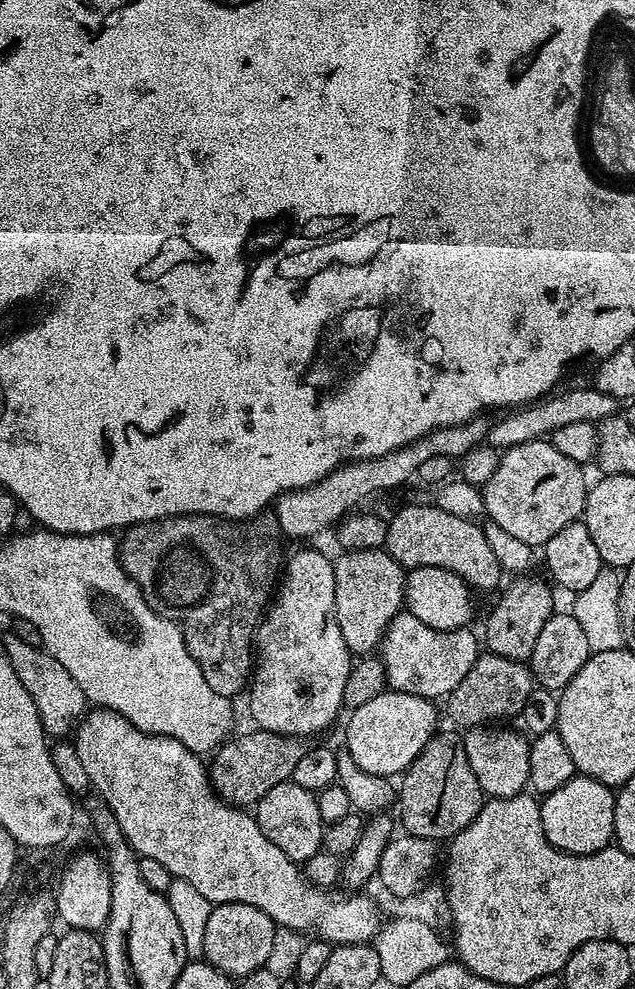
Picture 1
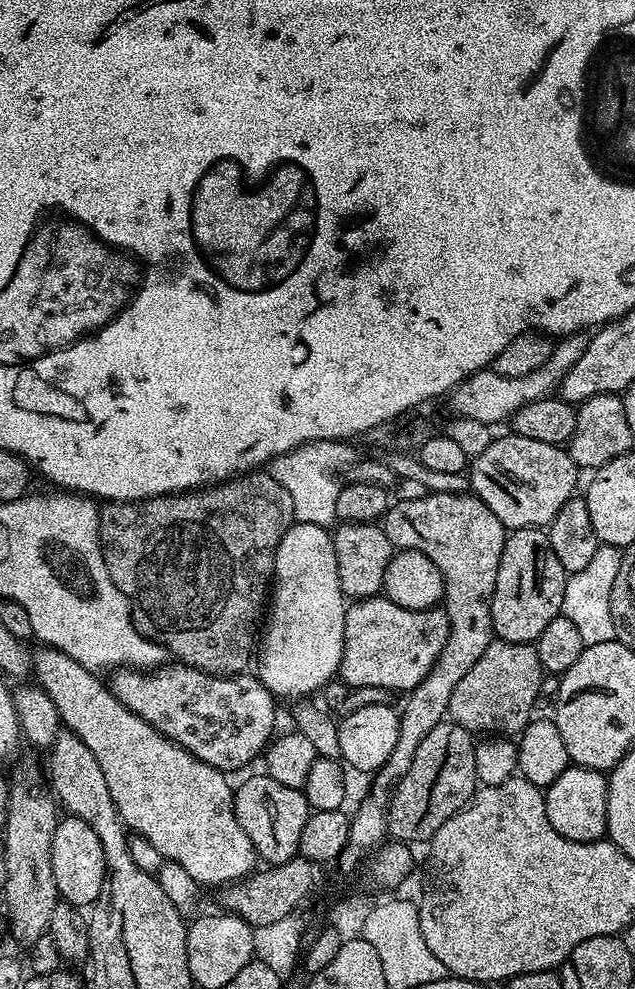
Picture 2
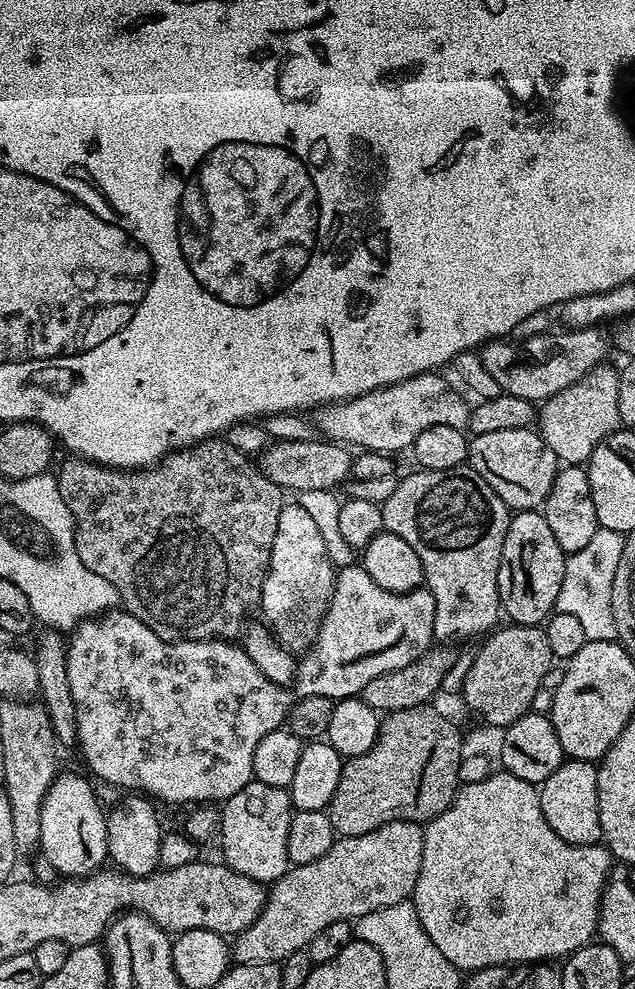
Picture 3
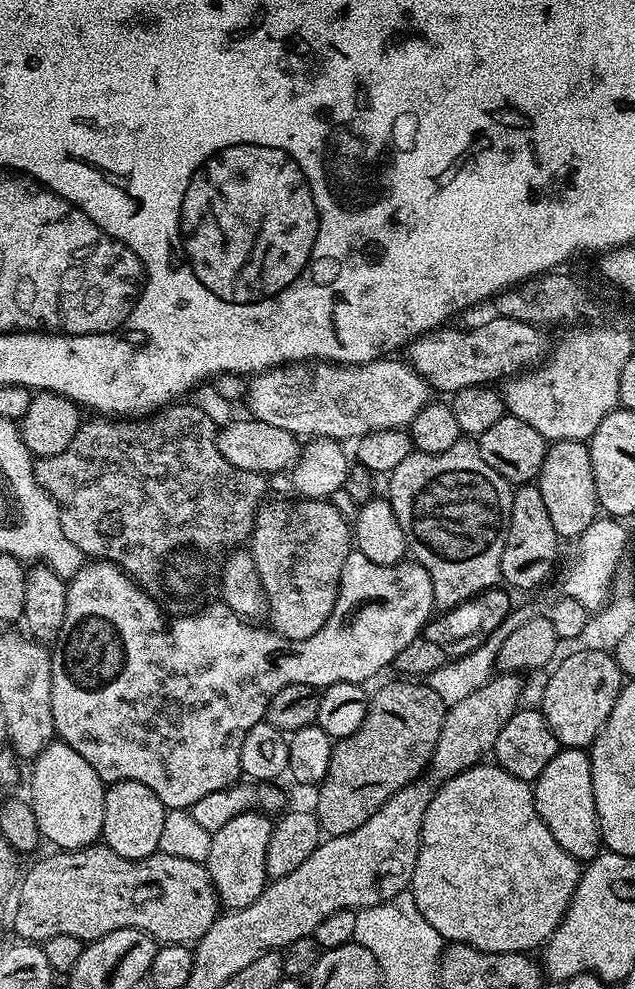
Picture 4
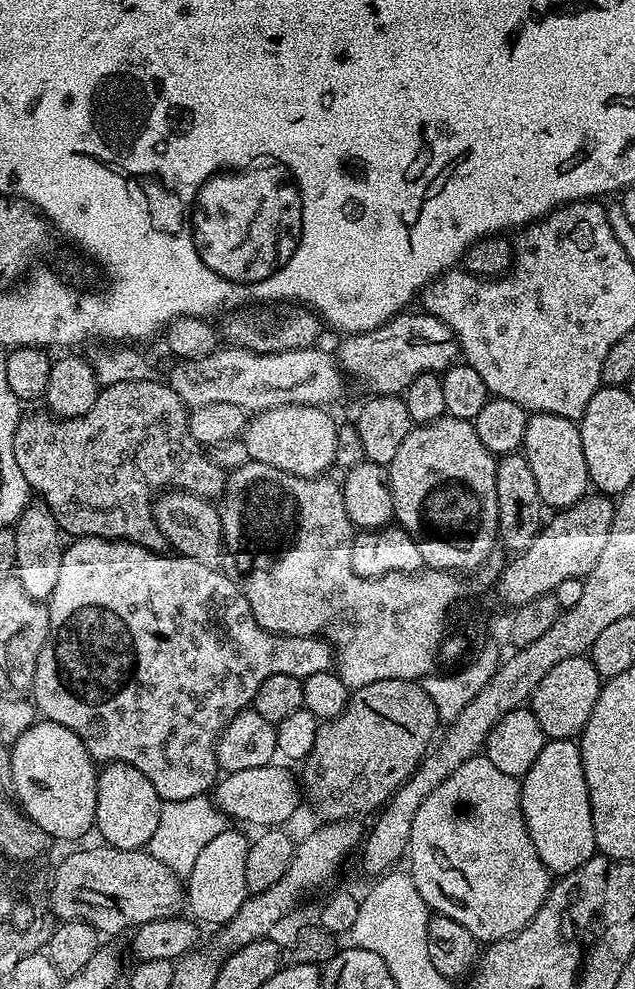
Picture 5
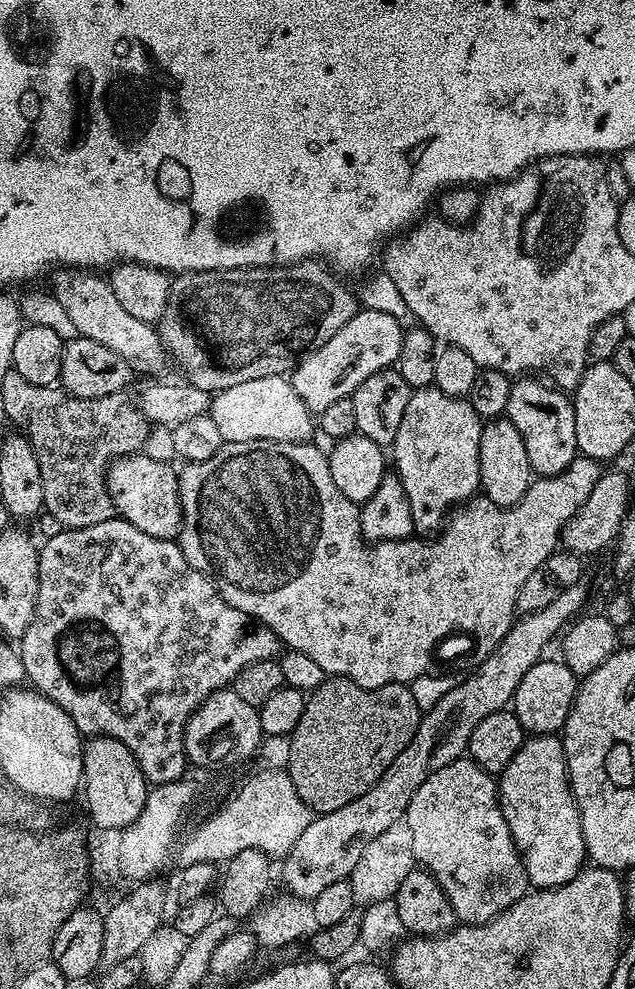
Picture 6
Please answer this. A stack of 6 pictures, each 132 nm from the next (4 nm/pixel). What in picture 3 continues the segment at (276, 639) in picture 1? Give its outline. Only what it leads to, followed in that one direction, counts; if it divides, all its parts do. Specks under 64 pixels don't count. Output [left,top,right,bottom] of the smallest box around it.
[258,502,336,652]

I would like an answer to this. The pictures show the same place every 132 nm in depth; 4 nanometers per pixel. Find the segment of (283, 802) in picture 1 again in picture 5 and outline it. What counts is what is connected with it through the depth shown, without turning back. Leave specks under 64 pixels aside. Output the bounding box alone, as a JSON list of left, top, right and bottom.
[186,830,250,926]

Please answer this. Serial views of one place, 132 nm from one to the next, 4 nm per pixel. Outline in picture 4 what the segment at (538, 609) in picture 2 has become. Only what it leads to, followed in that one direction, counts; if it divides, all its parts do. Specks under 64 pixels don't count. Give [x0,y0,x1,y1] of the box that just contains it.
[500,483,561,592]

